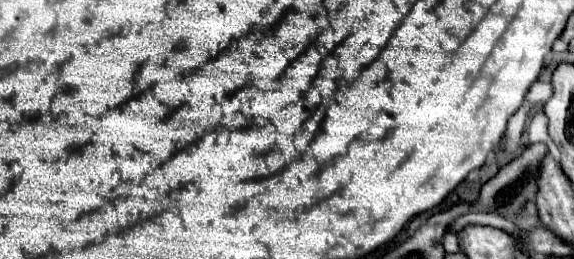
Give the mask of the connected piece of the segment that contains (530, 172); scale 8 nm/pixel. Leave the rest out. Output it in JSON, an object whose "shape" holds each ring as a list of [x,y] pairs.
{"shape":[[[531,143],[523,149],[523,153],[505,165],[495,177],[491,177],[479,191],[479,207],[481,211],[495,211],[499,215],[521,215],[525,205],[531,203],[537,195],[537,173],[541,161],[547,157],[549,149],[545,143]]]}

